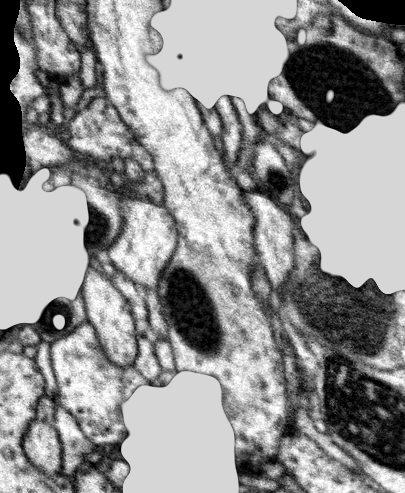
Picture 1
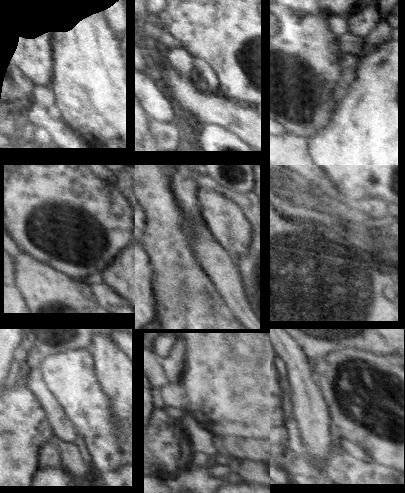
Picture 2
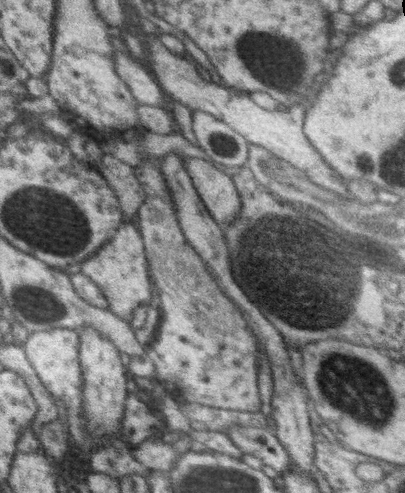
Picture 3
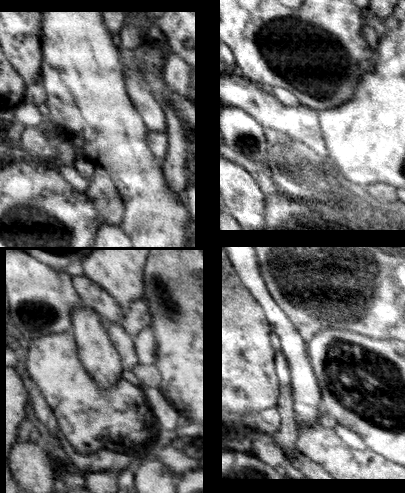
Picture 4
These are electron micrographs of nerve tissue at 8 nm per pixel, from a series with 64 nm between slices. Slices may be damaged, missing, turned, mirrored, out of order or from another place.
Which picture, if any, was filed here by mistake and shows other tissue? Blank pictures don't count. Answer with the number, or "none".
none

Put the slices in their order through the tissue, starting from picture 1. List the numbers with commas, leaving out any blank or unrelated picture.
1, 4, 2, 3

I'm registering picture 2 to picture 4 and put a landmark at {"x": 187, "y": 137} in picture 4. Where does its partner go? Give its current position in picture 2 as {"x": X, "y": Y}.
{"x": 198, "y": 129}

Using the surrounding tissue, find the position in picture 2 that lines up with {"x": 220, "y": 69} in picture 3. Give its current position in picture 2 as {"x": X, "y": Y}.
{"x": 224, "y": 79}

